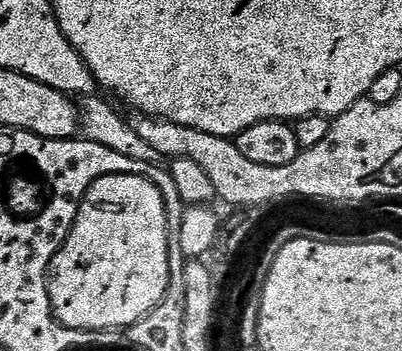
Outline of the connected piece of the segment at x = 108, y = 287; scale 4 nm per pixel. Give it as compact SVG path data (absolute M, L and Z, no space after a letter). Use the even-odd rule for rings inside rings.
M134 173L101 176L85 193L68 239L52 259L47 277L49 301L58 321L69 329L124 331L163 301L170 275L167 211L159 188Z

